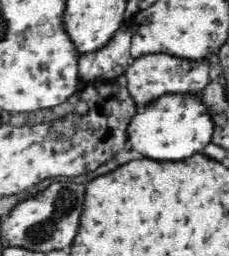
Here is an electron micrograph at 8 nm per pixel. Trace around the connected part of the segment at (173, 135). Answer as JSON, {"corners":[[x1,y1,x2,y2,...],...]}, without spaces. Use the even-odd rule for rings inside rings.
{"corners":[[165,94,140,108,129,123,129,143,135,151,149,159,181,161,203,151,213,137,213,119,209,107,201,103,201,95]]}

